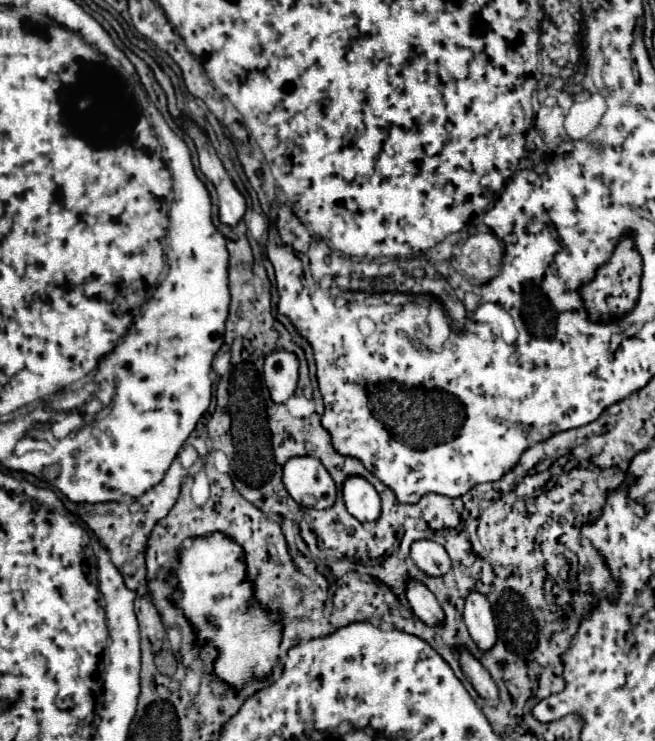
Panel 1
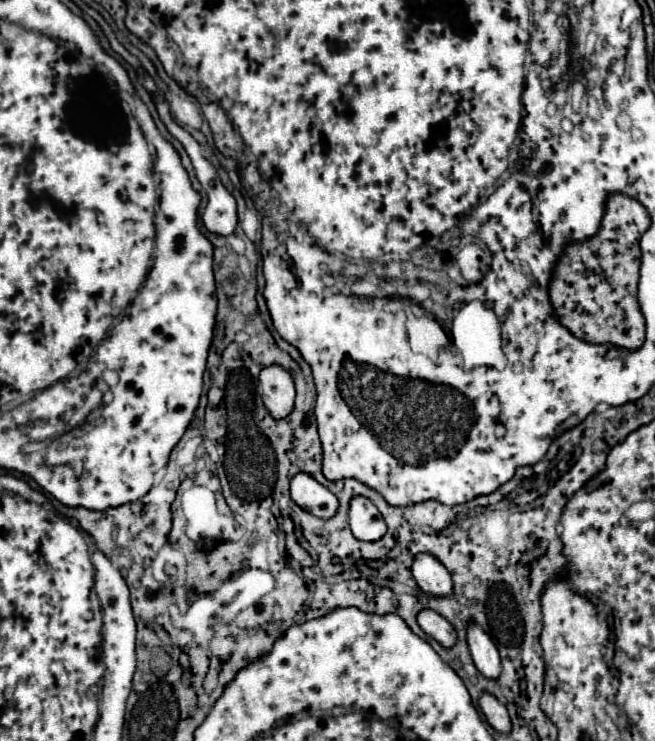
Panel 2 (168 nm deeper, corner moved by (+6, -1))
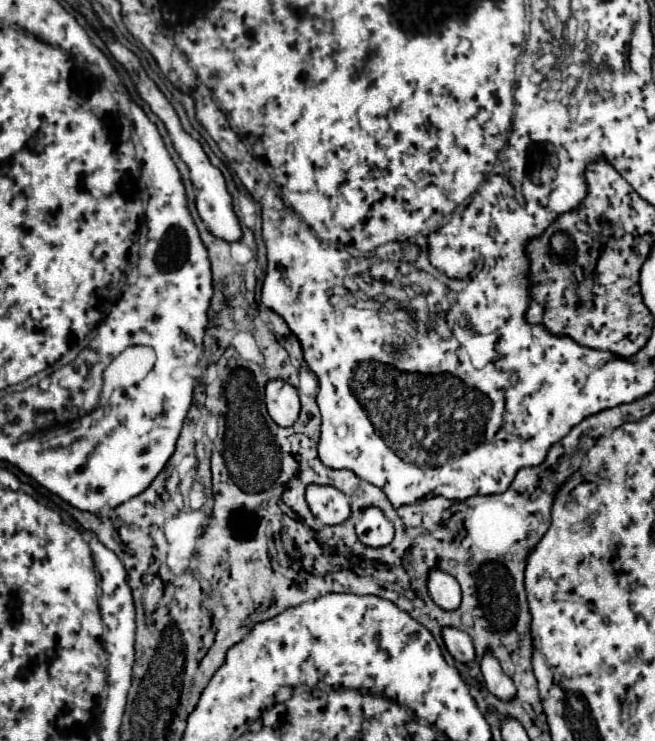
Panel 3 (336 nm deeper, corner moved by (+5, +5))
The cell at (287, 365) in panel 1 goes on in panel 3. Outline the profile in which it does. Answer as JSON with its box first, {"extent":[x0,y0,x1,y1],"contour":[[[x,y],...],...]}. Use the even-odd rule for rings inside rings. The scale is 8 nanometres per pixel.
{"extent":[265,380,299,428],"contour":[[[271,380],[265,390],[265,404],[269,416],[283,428],[295,424],[299,418],[299,394],[297,390],[285,380]]]}

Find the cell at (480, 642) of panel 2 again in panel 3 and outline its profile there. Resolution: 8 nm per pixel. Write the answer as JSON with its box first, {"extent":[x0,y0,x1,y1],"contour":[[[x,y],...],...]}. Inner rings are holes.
{"extent":[481,652,515,700],"contour":[[[487,652],[483,656],[481,672],[483,672],[485,684],[493,696],[499,696],[499,700],[511,700],[511,696],[515,696],[513,680],[501,670],[499,660],[491,652]]]}

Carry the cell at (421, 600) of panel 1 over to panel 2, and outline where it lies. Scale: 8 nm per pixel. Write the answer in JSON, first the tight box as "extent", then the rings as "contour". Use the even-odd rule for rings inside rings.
{"extent":[418,610,456,646],"contour":[[[420,610],[418,624],[428,636],[432,636],[444,646],[452,646],[456,642],[456,630],[450,626],[450,622],[446,622],[446,618],[434,614],[434,610]]]}

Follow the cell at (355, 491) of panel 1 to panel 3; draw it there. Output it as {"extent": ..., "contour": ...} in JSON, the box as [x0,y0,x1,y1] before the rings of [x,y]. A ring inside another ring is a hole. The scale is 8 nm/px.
{"extent":[355,508,395,548],"contour":[[[379,508],[363,510],[363,516],[355,528],[357,528],[359,540],[369,548],[383,548],[391,544],[395,536],[393,524],[385,518],[385,514]]]}

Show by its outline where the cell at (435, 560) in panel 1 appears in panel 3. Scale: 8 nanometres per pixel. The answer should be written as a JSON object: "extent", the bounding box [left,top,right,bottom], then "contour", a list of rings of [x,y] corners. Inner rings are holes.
{"extent":[429,570,461,612],"contour":[[[441,570],[429,572],[429,594],[439,608],[449,612],[457,610],[461,604],[461,590],[457,580]]]}

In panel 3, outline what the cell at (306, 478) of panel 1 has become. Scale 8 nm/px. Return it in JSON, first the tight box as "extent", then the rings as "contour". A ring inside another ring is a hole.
{"extent":[307,486,351,526],"contour":[[[309,486],[307,504],[313,516],[327,526],[343,524],[343,520],[347,520],[347,516],[351,514],[347,496],[343,496],[343,492],[331,486]]]}

